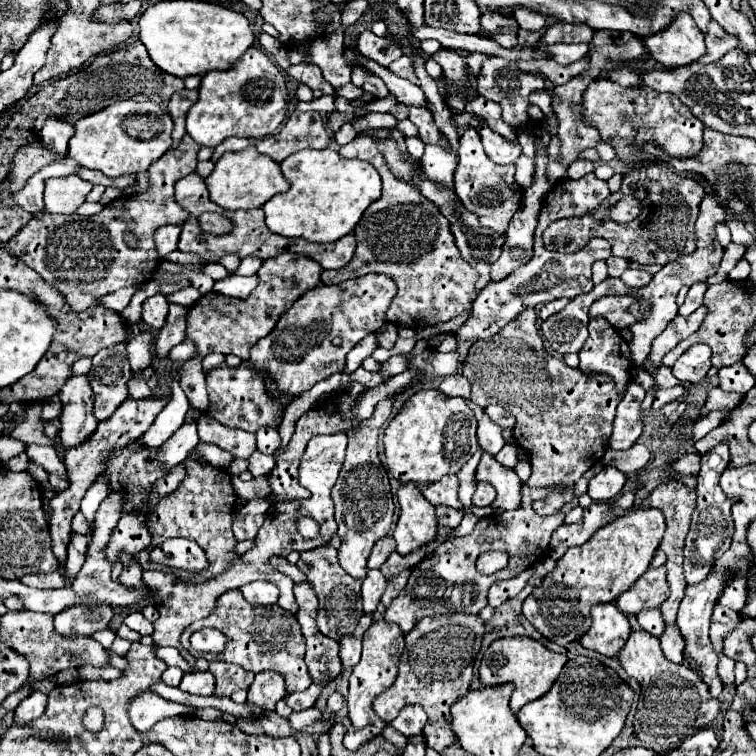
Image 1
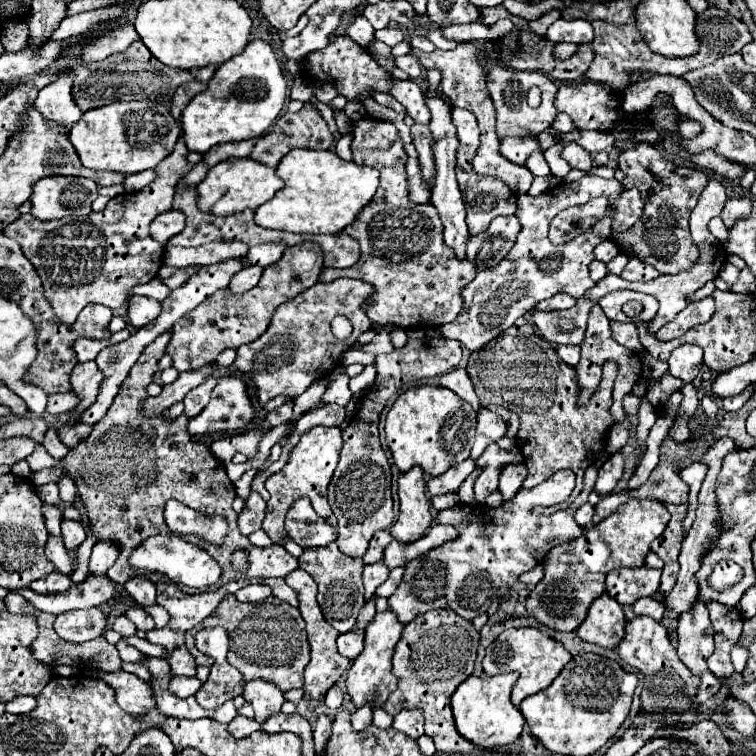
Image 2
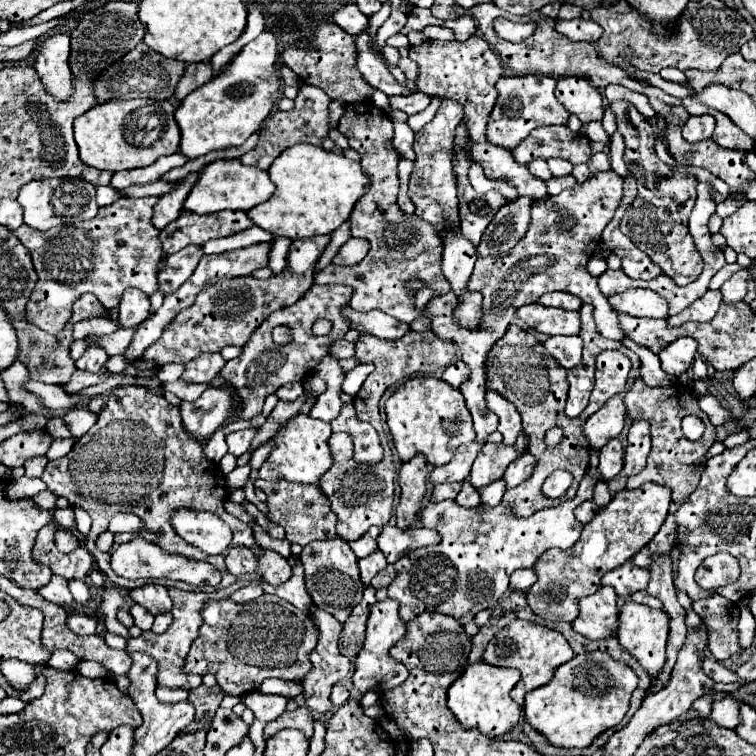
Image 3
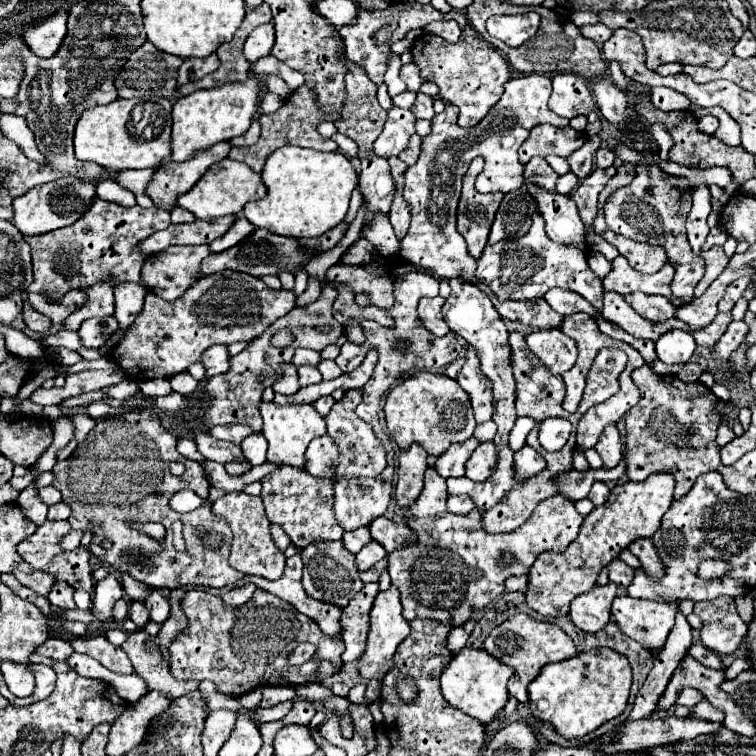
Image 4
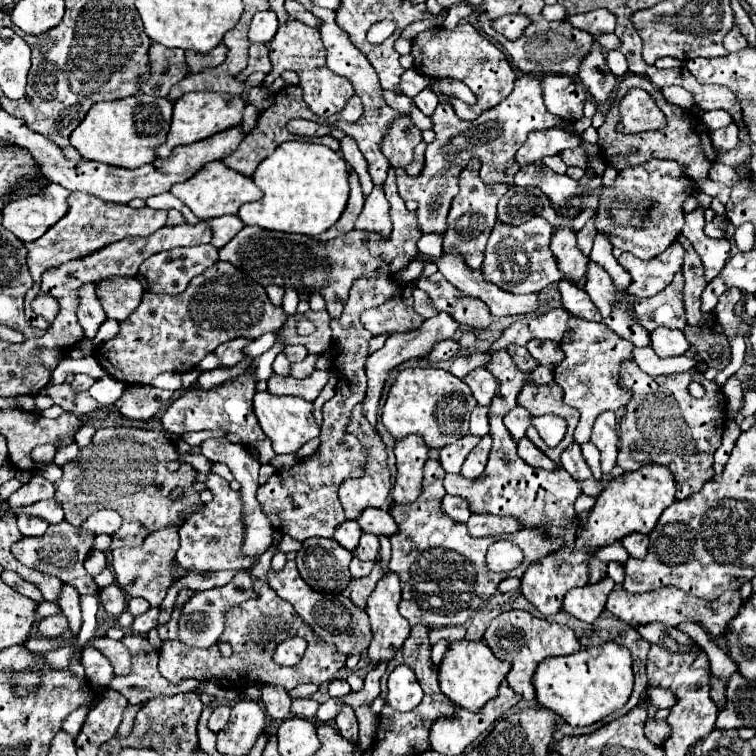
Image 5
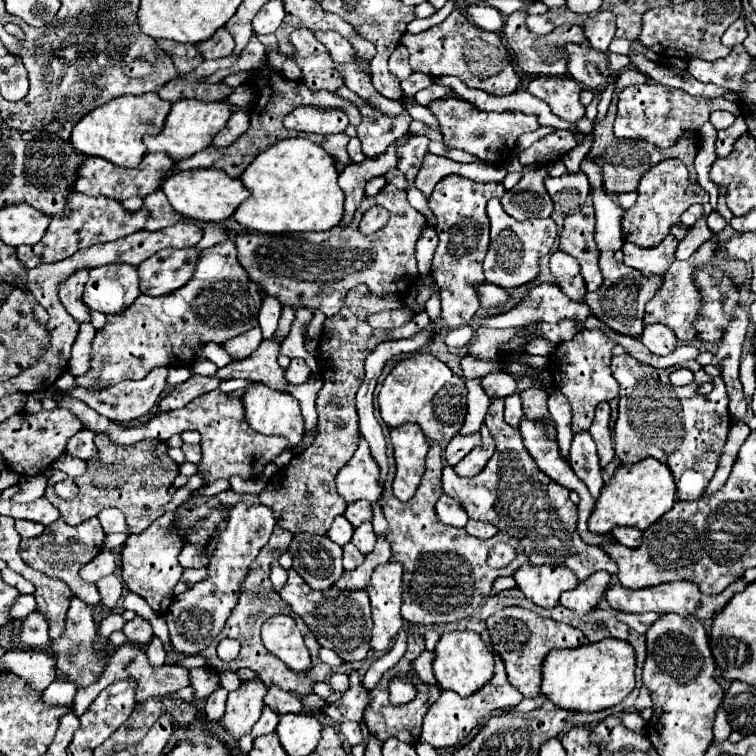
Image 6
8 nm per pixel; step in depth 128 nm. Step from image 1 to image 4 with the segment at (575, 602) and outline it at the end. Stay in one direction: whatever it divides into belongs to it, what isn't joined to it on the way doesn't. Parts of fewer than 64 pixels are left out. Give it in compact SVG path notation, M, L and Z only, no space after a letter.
M656 474L648 476L648 480L636 484L626 482L614 486L606 504L594 508L582 522L580 536L568 546L568 552L544 552L536 558L536 564L530 570L530 582L526 592L526 604L542 616L556 618L568 616L570 602L590 592L596 586L596 578L604 566L608 566L618 554L628 548L638 538L652 538L660 528L662 516L672 504L674 480L672 476Z

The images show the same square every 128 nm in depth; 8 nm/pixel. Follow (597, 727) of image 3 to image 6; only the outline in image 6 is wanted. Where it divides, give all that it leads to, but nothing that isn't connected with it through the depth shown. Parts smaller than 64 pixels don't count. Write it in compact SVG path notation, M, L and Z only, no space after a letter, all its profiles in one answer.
M616 638L574 650L552 650L542 664L542 694L570 712L600 712L620 704L634 690L634 648Z

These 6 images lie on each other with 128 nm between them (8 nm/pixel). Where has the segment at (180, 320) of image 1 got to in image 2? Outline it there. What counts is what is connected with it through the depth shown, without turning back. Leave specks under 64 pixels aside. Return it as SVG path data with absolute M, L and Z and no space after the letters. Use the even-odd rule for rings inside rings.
M164 332L160 334L152 344L146 346L146 350L142 352L142 356L138 358L138 362L132 366L128 378L124 380L122 388L120 388L120 394L116 396L116 402L112 404L112 408L108 410L108 414L94 426L92 434L80 442L80 446L72 448L68 452L68 456L64 458L62 466L60 468L52 468L52 470L38 470L38 472L32 472L30 474L30 480L32 484L36 486L42 486L42 484L48 484L50 480L60 480L62 472L70 472L70 476L74 478L76 482L76 488L78 488L78 494L80 498L84 500L84 506L86 506L86 514L92 522L92 526L96 528L96 534L100 536L100 540L116 540L122 548L120 552L120 558L116 560L116 564L108 570L108 578L114 580L116 584L124 584L126 582L126 576L122 576L122 572L126 570L126 560L130 556L130 552L142 544L148 536L156 536L156 534L170 534L170 528L166 526L164 522L164 506L170 498L190 506L192 510L200 512L200 514L222 514L228 522L230 522L230 532L228 532L228 538L224 540L224 544L212 544L208 540L202 540L198 536L192 536L190 540L194 544L198 544L200 548L208 550L208 554L220 564L222 568L222 584L230 582L230 580L256 580L256 578L270 578L270 576L288 576L290 572L294 572L298 568L298 560L294 556L290 556L286 552L284 546L266 546L266 548L254 548L246 536L242 536L236 528L236 512L232 510L232 502L236 498L236 488L234 484L230 482L228 474L226 474L226 468L224 464L220 464L218 458L214 458L214 454L200 442L194 442L186 430L188 426L188 418L182 414L180 420L174 420L172 424L164 424L164 420L158 418L146 418L142 412L140 412L140 404L144 398L148 398L146 394L146 386L152 382L152 376L158 372L158 360L164 356L166 352L166 346L170 342L170 332ZM236 550L246 550L248 552L248 572L246 574L240 574L232 568L232 554Z

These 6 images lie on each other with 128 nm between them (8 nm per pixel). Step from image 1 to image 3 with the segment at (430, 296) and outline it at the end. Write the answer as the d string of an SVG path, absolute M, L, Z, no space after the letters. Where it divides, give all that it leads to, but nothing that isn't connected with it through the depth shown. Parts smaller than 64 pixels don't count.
M372 102L348 104L344 116L338 122L340 132L348 138L350 148L360 154L362 168L372 176L372 188L362 196L350 216L352 236L366 238L370 242L368 256L356 266L326 266L314 274L316 284L348 284L354 288L350 300L352 310L370 312L382 310L400 322L412 324L416 318L430 318L426 306L416 310L416 290L408 290L408 280L422 280L434 290L434 296L450 292L450 282L442 274L442 250L444 244L436 234L436 228L416 216L406 216L398 206L398 152L390 146L394 136L392 120L386 112Z

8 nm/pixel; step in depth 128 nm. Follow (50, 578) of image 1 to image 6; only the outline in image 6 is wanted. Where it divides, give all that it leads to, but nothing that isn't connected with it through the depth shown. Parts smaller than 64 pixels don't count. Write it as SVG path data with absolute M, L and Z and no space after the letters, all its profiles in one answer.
M76 596L70 598L70 608L66 614L66 630L64 634L52 642L52 652L58 658L58 676L60 674L72 674L72 680L78 682L78 686L88 686L94 680L100 678L100 672L104 670L106 660L98 660L98 652L94 652L92 642L96 640L96 624L92 618L92 608L78 600Z

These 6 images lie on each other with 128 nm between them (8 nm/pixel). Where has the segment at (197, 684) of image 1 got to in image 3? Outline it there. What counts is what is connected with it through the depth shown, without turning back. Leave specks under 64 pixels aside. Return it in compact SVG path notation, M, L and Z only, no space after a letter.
M160 686L156 690L156 698L160 702L182 702L188 698L188 690L186 688L164 688L164 686Z

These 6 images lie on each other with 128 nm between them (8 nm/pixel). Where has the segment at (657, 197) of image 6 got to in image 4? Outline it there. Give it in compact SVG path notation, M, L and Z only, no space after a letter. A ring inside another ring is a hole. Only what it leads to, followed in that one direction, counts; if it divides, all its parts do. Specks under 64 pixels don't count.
M624 164L622 168L618 168L616 176L608 182L608 188L604 188L604 192L600 194L600 202L606 202L608 196L610 196L614 190L626 186L632 178L634 178L634 164ZM600 210L600 216L596 216L594 232L598 236L602 236L608 244L612 244L632 264L632 268L642 272L642 274L654 274L666 264L666 256L664 256L662 248L656 250L650 244L634 242L630 238L624 238L620 234L612 232L604 222L604 210Z

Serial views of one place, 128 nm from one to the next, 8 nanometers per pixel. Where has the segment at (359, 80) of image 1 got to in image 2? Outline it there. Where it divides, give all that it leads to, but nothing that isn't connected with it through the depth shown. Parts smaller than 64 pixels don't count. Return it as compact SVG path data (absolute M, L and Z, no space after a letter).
M374 90L372 94L374 94L372 98L374 98L378 104L382 104L382 106L390 106L390 108L396 110L396 112L404 112L404 106L402 106L394 96L390 96L390 94L382 94L382 92L376 92L376 90Z

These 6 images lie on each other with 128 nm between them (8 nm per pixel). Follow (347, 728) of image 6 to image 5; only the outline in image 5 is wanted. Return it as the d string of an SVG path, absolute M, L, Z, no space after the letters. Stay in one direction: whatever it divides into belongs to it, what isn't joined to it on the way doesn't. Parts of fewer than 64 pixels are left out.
M346 706L344 714L338 714L334 718L334 722L336 722L336 726L338 726L338 730L340 730L340 734L344 738L348 738L348 740L358 738L358 720L356 720L356 714L354 714L354 710L350 706Z

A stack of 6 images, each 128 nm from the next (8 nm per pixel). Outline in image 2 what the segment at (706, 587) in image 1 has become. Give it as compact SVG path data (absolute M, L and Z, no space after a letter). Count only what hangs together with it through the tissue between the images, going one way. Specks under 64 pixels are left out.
M700 596L688 612L680 614L678 638L680 638L678 640L680 660L692 670L692 674L700 676L702 680L694 704L704 704L708 698L718 694L722 684L716 676L712 676L712 672L706 666L706 660L714 652L714 640L712 640L712 624L708 618L708 608L700 600Z

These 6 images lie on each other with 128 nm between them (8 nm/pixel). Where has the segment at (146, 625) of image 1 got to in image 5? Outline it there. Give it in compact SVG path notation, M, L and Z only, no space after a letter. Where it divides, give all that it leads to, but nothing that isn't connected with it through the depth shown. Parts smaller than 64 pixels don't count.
M130 598L130 600L128 600L128 612L130 612L132 616L144 614L148 608L150 608L150 604L148 604L146 600L140 600L140 598Z

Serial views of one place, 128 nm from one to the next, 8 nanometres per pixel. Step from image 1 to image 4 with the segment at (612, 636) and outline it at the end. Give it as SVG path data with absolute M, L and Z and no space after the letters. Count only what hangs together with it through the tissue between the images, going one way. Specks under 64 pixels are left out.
M606 584L596 586L592 592L586 592L572 600L570 620L574 626L590 634L602 630L610 622L610 606L616 598L616 592L616 584Z

